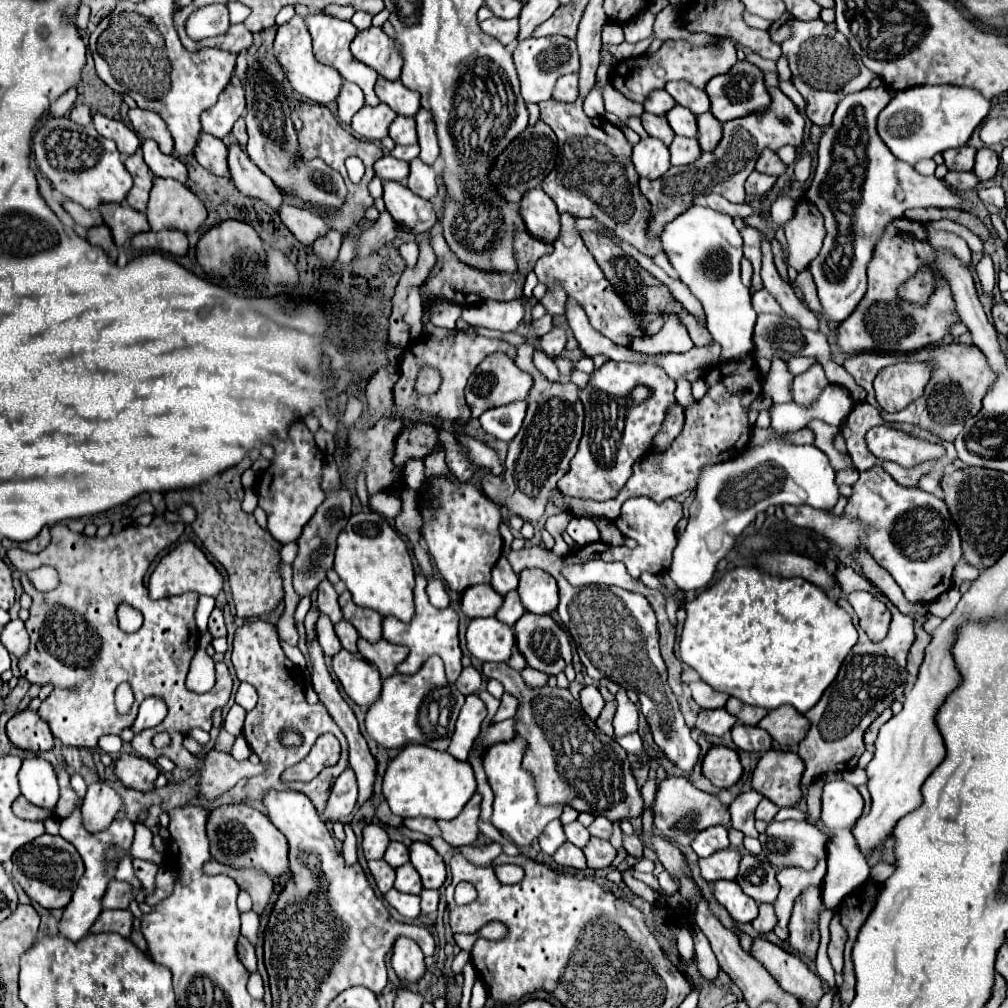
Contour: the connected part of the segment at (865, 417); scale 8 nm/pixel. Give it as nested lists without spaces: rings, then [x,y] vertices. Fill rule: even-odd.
[[[860,402],[852,408],[852,412],[848,414],[848,418],[842,424],[842,434],[846,438],[846,446],[848,446],[848,456],[852,458],[856,470],[864,472],[870,470],[874,464],[878,464],[878,460],[868,452],[866,442],[864,442],[864,434],[866,430],[884,424],[882,416],[878,414],[878,410],[874,406],[868,406],[868,402]]]

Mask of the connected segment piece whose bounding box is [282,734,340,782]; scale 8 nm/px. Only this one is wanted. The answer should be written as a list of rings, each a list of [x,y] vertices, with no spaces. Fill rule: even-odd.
[[[322,734],[310,754],[298,762],[296,766],[290,766],[284,774],[282,774],[282,782],[310,782],[312,778],[316,778],[326,766],[336,764],[340,758],[340,742],[334,734]]]

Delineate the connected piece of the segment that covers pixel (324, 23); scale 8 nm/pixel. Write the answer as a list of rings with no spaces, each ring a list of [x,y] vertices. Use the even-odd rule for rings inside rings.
[[[314,12],[306,18],[306,26],[310,30],[310,36],[312,36],[312,44],[314,44],[314,56],[322,62],[322,64],[330,64],[334,66],[342,78],[346,78],[348,82],[354,82],[358,84],[362,90],[364,90],[364,96],[366,96],[366,104],[368,106],[376,106],[380,100],[378,96],[374,94],[374,82],[378,78],[376,70],[372,70],[370,66],[364,66],[364,62],[356,60],[350,52],[350,42],[354,40],[354,36],[358,34],[356,26],[352,22],[346,22],[346,20],[338,20],[330,14],[324,14],[324,12]]]

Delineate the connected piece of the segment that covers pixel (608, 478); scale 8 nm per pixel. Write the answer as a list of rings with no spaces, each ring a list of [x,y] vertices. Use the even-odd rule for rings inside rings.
[[[604,362],[580,392],[586,412],[584,436],[570,462],[570,470],[558,482],[558,490],[574,498],[616,498],[620,488],[632,476],[634,462],[652,452],[652,440],[662,430],[666,412],[676,404],[674,388],[674,380],[658,366]],[[640,386],[646,388],[646,398],[634,400],[634,390]]]

